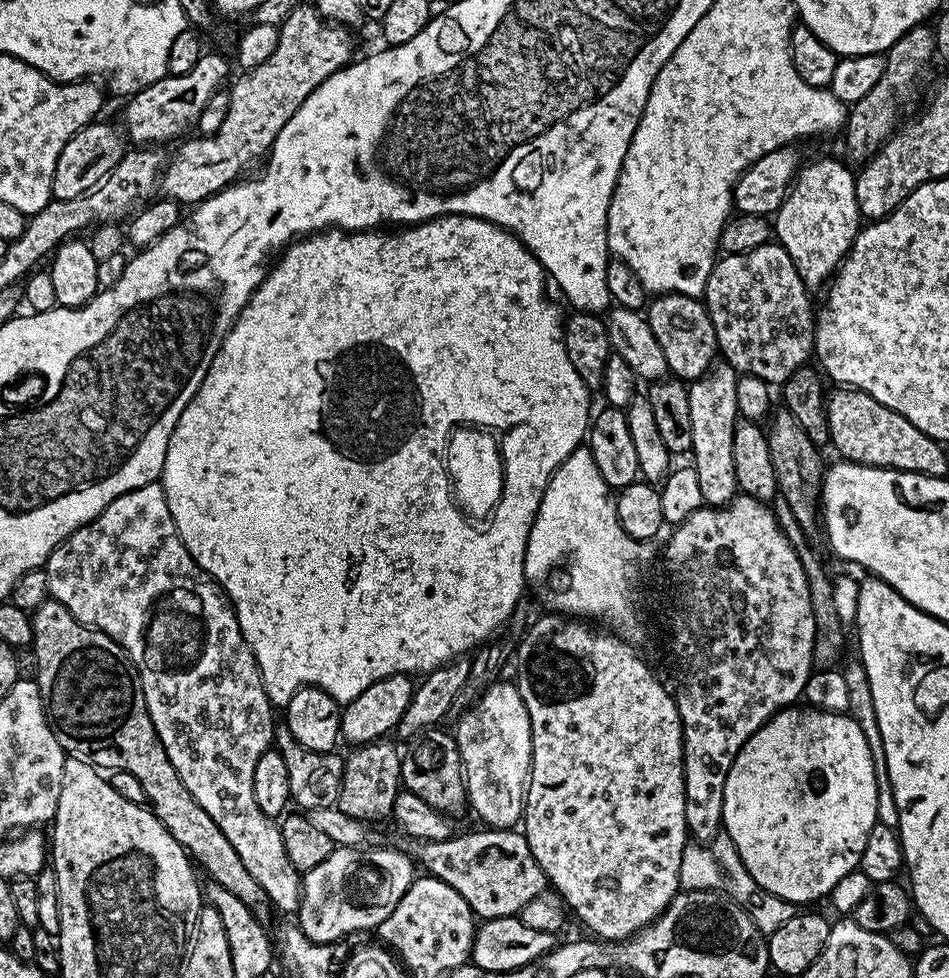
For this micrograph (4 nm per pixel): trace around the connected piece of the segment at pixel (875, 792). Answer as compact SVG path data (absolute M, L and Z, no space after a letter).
M789 706L775 712L760 729L742 746L742 750L734 758L728 771L724 787L723 831L734 842L746 870L750 870L750 878L762 886L770 894L782 898L797 906L812 906L815 900L831 897L834 886L846 878L846 874L857 871L860 867L862 850L866 850L866 838L870 838L870 830L878 823L876 811L880 808L880 788L876 785L877 757L870 754L870 746L866 742L866 734L862 734L862 726L850 714L843 712L822 712L811 706Z

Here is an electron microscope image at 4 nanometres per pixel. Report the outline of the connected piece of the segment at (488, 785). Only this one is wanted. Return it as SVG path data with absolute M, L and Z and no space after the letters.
M515 683L492 684L472 708L462 714L454 724L454 735L460 765L464 768L464 781L468 791L468 804L490 828L515 829L524 818L524 795L528 789L528 775L532 769L532 731L530 714L526 714L526 702L518 694Z

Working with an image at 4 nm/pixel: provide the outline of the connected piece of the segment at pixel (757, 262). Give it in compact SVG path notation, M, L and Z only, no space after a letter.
M769 242L749 252L734 252L721 255L717 259L716 265L710 270L710 278L706 282L702 297L703 304L708 309L710 322L713 323L714 332L717 335L719 355L732 368L736 369L737 373L762 378L769 386L783 385L784 381L790 378L790 374L794 374L794 370L805 367L814 356L814 349L816 347L816 319L814 317L814 307L812 308L812 300L808 296L811 296L810 289L802 282L802 278L794 266L794 262L790 262L790 254L786 254L786 250L779 242Z

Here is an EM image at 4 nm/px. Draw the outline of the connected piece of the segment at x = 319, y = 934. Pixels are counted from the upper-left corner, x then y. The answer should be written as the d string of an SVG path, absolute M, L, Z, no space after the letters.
M336 846L333 847L330 858L326 858L326 862L318 862L318 866L314 866L314 870L303 873L300 882L298 927L304 931L306 938L310 938L315 944L332 946L337 943L335 940L340 940L343 936L364 932L367 928L379 929L380 924L386 922L386 918L390 918L390 914L394 914L394 906L398 906L402 894L406 894L406 890L410 890L412 885L414 879L412 864L414 868L414 862L413 859L411 862L404 853L384 847L346 848Z

